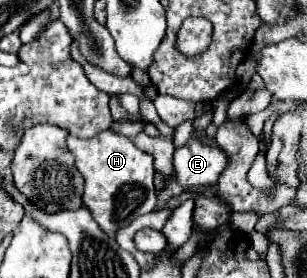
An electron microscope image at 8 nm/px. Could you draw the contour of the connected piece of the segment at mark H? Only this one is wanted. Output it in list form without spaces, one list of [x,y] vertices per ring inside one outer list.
[[[106,130],[88,140],[68,136],[68,148],[74,154],[76,166],[84,176],[84,204],[106,234],[114,236],[118,228],[156,208],[152,156],[136,148],[130,138],[112,130]]]

